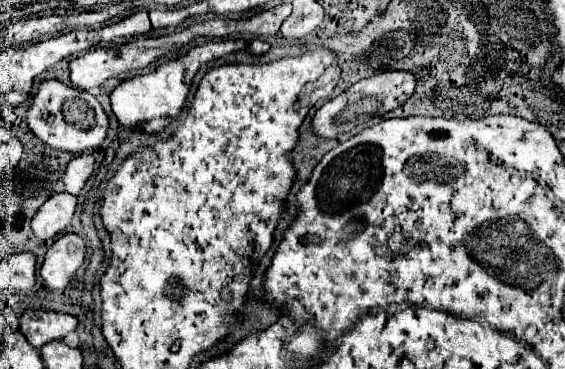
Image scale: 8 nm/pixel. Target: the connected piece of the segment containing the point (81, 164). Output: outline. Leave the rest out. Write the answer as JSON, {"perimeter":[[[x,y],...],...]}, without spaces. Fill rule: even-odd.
{"perimeter":[[[88,152],[72,158],[68,162],[68,166],[66,166],[66,172],[64,172],[64,188],[66,188],[66,192],[76,196],[84,188],[86,180],[90,178],[92,168],[94,168],[94,158]]]}

